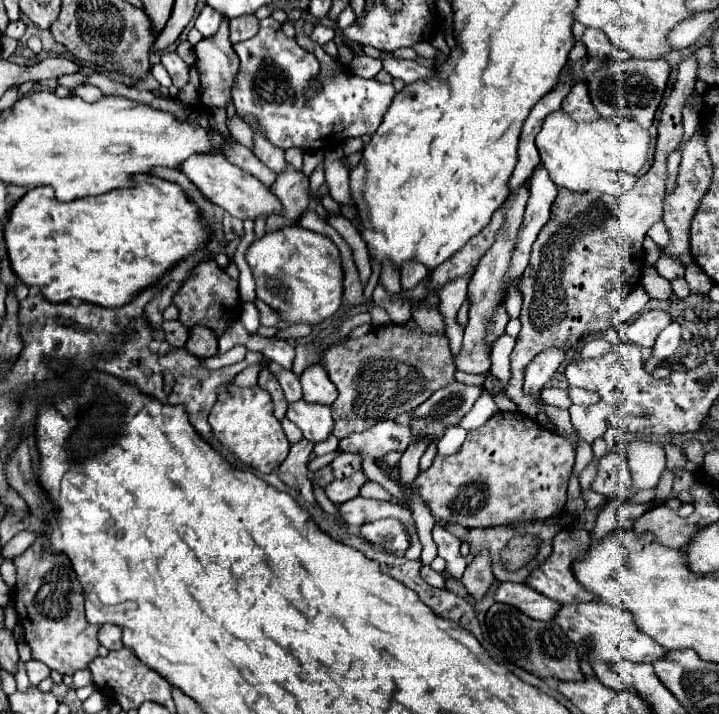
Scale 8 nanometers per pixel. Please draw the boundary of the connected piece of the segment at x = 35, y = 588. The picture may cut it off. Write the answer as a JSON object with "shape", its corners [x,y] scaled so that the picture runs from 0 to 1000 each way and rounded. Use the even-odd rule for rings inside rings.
{"shape":[[[56,751],[33,776],[19,782],[25,798],[25,826],[19,832],[19,849],[25,843],[25,871],[33,877],[36,899],[42,894],[45,922],[61,927],[67,936],[83,944],[103,944],[111,936],[120,936],[136,919],[136,874],[125,874],[117,863],[117,824],[100,796],[100,787],[92,776],[78,776],[70,770],[70,759]]]}

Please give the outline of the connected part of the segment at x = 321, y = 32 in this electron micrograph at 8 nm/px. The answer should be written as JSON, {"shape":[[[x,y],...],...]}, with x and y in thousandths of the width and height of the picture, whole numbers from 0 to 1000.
{"shape":[[[437,34],[434,45],[431,45],[431,56],[439,59],[439,62],[445,62],[445,64],[451,64],[453,59],[459,59],[465,53],[465,48],[467,48],[465,39],[448,36],[448,34]]]}

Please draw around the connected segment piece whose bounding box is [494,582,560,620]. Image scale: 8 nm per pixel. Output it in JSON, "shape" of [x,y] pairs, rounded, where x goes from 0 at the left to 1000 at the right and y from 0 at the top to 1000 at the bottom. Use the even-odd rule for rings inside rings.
{"shape":[[[695,815],[690,821],[687,840],[715,849],[743,868],[768,868],[771,854],[776,854],[776,849],[779,849],[776,843],[754,835],[751,829],[740,826],[737,821],[715,818],[715,815]]]}

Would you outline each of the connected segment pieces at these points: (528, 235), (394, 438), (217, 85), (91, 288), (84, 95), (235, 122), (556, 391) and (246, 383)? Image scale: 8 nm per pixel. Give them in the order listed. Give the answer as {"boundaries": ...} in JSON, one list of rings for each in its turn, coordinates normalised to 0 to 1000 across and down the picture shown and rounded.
{"boundaries":[[[[751,230],[743,238],[743,244],[737,246],[734,266],[737,266],[737,277],[734,277],[734,286],[732,286],[726,319],[720,325],[720,345],[715,350],[709,384],[704,384],[704,406],[707,406],[709,395],[718,387],[723,387],[729,381],[729,375],[734,373],[740,342],[743,342],[751,319],[757,317],[757,311],[762,311],[765,289],[768,289],[768,283],[776,272],[773,258],[765,252],[765,244],[762,244],[757,230]]],[[[537,588],[526,591],[523,597],[506,605],[476,613],[473,630],[490,636],[509,636],[512,641],[520,644],[547,630],[562,633],[570,619],[573,619],[570,597],[554,594],[551,588]]],[[[317,28],[309,31],[309,36],[298,53],[281,53],[270,64],[270,73],[273,73],[273,87],[264,92],[264,118],[267,118],[267,123],[273,123],[275,146],[314,151],[317,143],[323,140],[323,123],[328,118],[328,106],[331,106],[331,95],[334,95],[334,84],[317,56]]],[[[189,244],[186,246],[186,261],[181,261],[181,263],[153,266],[153,269],[139,272],[139,275],[117,275],[117,277],[108,277],[103,283],[81,283],[75,277],[75,266],[70,266],[70,261],[39,266],[19,286],[19,291],[11,297],[11,303],[6,308],[6,339],[8,339],[11,359],[14,359],[14,373],[17,373],[19,384],[25,387],[25,392],[33,395],[42,403],[53,401],[56,412],[67,423],[81,426],[81,423],[92,423],[97,417],[108,417],[114,423],[125,423],[125,426],[136,426],[136,429],[170,429],[172,423],[186,417],[186,406],[195,406],[197,401],[206,401],[209,395],[217,395],[234,375],[239,375],[245,367],[250,367],[261,356],[267,356],[281,339],[289,339],[289,319],[284,317],[278,300],[273,297],[273,289],[267,289],[267,283],[261,283],[256,269],[245,258],[239,258],[234,252],[225,252],[225,249],[217,249],[214,244]]],[[[108,120],[106,123],[106,132],[114,137],[114,140],[120,140],[120,143],[134,143],[134,140],[139,140],[145,132],[139,129],[139,123],[131,123],[131,120]]],[[[325,162],[323,168],[317,168],[317,179],[320,179],[323,190],[325,190],[334,202],[339,202],[339,204],[345,204],[345,207],[353,207],[353,182],[350,182],[337,165]]],[[[765,541],[765,543],[757,543],[754,549],[751,549],[751,555],[754,555],[754,560],[759,563],[759,566],[765,566],[765,569],[776,569],[776,571],[793,571],[793,555],[790,555],[790,549],[787,546],[782,546],[782,543],[771,543],[771,541]]],[[[359,510],[359,513],[345,513],[339,521],[334,521],[334,524],[320,535],[320,541],[334,541],[334,543],[348,543],[348,541],[353,541],[362,518],[364,518],[362,510]]]]}

